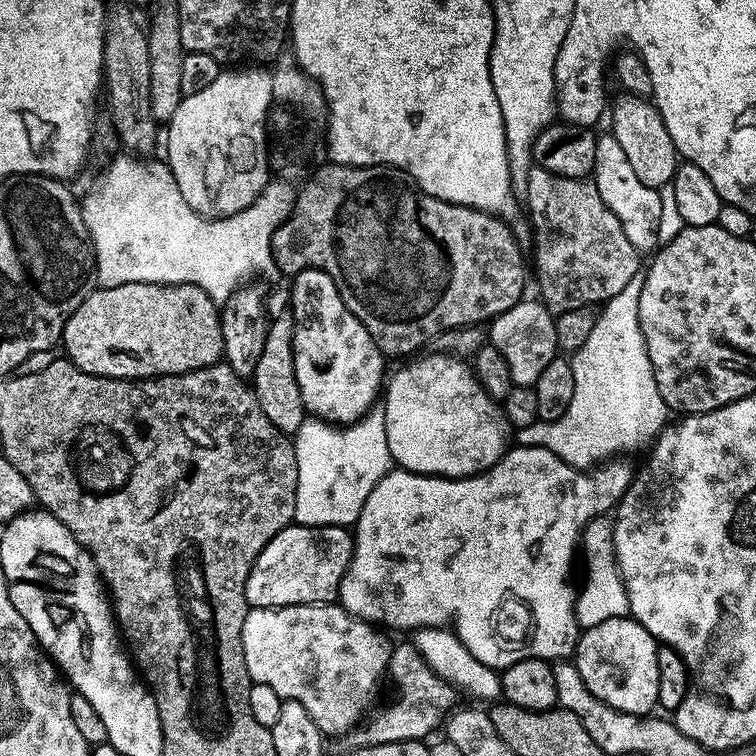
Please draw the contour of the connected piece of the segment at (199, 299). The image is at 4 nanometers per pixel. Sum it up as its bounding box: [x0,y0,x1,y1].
[62,282,224,380]

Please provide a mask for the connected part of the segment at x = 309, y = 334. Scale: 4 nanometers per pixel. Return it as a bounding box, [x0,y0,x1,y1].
[290,268,386,426]

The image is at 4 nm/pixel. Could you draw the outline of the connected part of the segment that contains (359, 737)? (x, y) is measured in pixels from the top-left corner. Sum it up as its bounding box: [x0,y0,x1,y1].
[346,643,457,749]

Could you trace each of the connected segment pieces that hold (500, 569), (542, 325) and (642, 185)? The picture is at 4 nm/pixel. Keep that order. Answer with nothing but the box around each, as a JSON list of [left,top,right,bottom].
[[338,446,634,670],[490,298,558,388],[590,135,662,253]]

